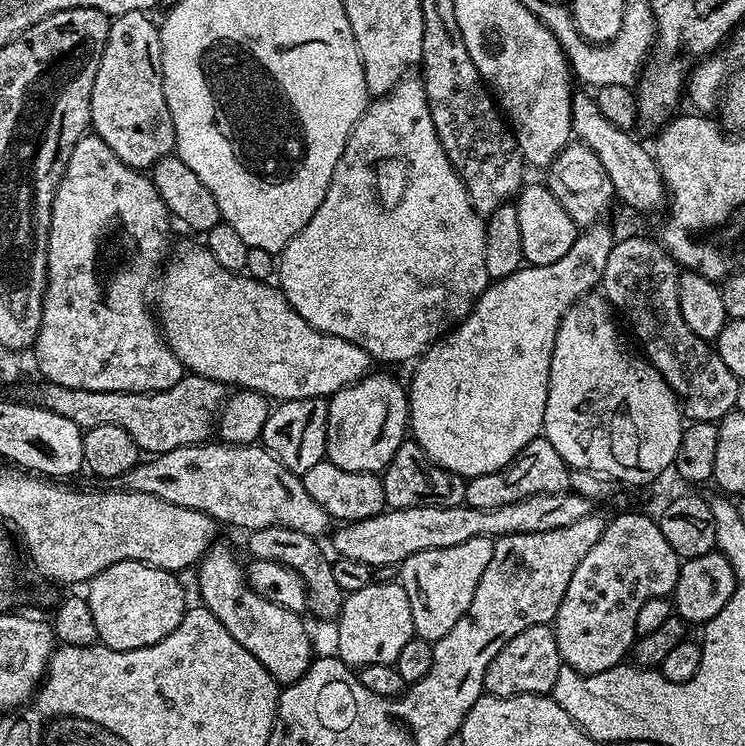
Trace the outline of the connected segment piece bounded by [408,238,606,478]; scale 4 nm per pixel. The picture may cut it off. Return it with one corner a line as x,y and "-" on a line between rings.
578,238
558,262
547,264
546,266
524,266
519,271
510,274
497,282
489,283
478,298
478,302
472,308
472,313
455,330
436,341
432,347
425,350
423,356
415,361
416,374
412,382
412,392
408,396
408,414
410,417
410,432
417,444
422,446
425,454
431,458
434,463
441,464
443,468
448,468
454,474
471,478
490,474
508,467
513,458
519,454
532,440
541,435
544,426
544,415
546,414
546,398
548,397
548,379
550,378
550,358
554,354
556,345
556,335
560,330
560,322
573,304
583,301
584,296
592,287
597,287
598,274
603,273
605,251
603,249
588,251
588,244
584,238

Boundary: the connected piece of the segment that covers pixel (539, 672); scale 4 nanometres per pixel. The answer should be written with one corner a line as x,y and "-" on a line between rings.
539,624
522,630
506,646
502,646
485,671
483,691
493,696
535,696
553,690
560,676
562,661
555,631
549,625

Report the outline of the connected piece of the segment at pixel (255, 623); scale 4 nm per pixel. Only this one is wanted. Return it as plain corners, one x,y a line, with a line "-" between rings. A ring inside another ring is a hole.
216,556
201,570
200,596
204,599
201,600
203,607
209,608
214,618
218,618
218,622
222,622
222,626
226,626
226,630
230,630
230,634
234,634
234,638
262,662
262,666
266,666
277,685
287,686
306,674
314,653
312,640
300,621
303,619
260,596
249,583
245,569
240,569
230,557

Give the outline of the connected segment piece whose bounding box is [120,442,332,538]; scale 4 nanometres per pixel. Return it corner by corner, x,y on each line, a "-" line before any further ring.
256,442
221,443
191,444
141,459
121,477
121,487
127,492
148,493
172,505
198,510
213,521
244,528
246,532
282,525
313,538
329,533
331,516
310,498
303,479
282,466
267,448

